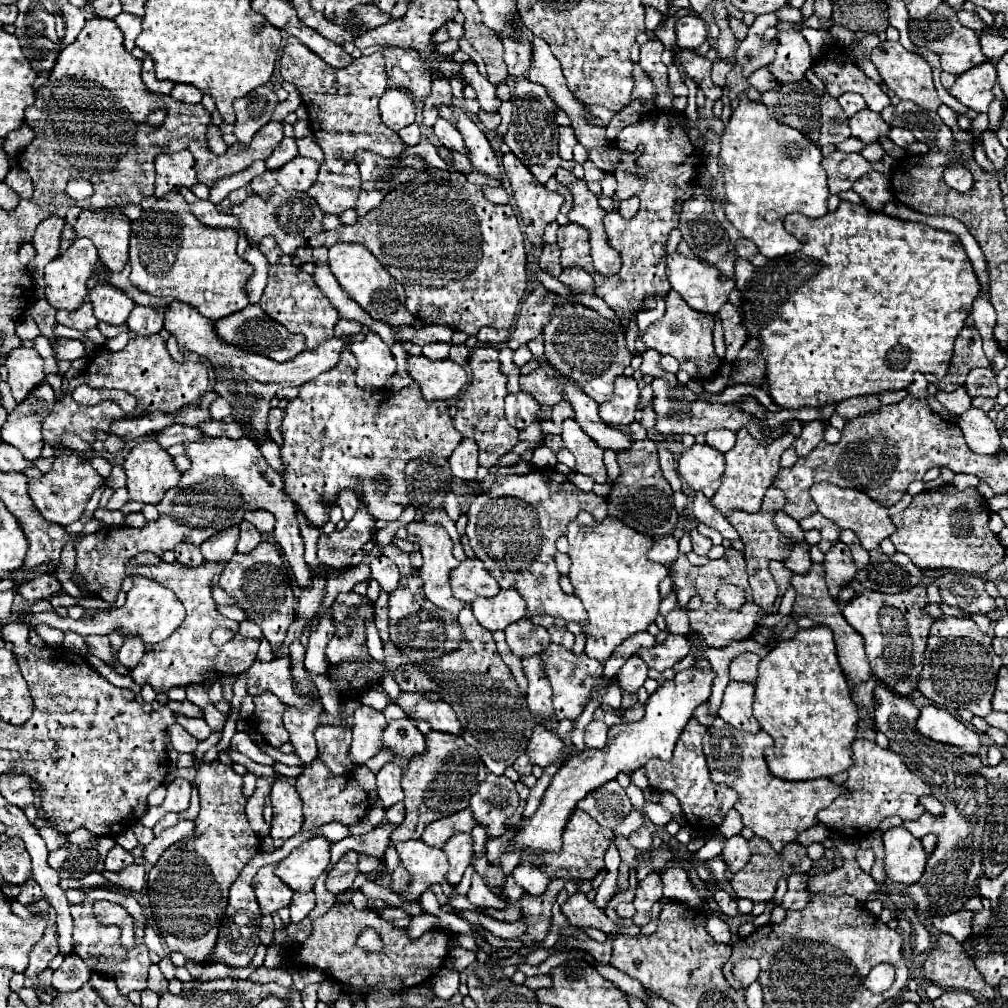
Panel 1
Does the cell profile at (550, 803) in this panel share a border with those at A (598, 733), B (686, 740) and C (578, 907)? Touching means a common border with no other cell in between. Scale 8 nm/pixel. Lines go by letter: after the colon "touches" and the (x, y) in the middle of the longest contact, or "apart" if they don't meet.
A: touches (605, 742)
B: touches (673, 748)
C: apart

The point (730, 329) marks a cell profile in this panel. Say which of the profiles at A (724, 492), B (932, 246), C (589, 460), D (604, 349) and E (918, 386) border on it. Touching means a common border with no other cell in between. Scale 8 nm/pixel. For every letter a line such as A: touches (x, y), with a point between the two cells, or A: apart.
A: apart
B: touches (743, 326)
C: apart
D: apart
E: apart

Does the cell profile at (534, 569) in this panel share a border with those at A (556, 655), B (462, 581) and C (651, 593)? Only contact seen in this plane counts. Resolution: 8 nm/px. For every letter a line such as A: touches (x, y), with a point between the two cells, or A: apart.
A: apart
B: touches (488, 571)
C: touches (585, 511)

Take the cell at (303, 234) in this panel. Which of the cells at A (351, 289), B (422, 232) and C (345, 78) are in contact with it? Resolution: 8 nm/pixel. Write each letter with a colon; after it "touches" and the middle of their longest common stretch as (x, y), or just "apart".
A: apart
B: touches (314, 235)
C: touches (316, 202)

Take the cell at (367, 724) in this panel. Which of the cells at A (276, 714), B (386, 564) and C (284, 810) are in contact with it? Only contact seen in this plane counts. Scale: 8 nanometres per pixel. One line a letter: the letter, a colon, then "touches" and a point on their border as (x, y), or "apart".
A: apart
B: apart
C: apart

